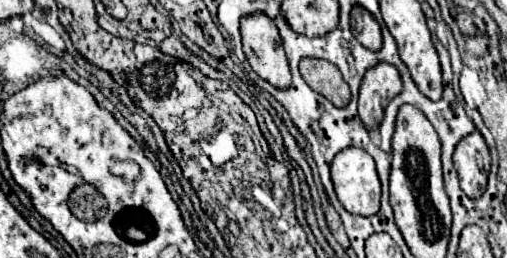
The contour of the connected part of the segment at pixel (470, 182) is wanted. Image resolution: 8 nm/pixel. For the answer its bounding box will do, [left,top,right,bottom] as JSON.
[453,131,491,199]

